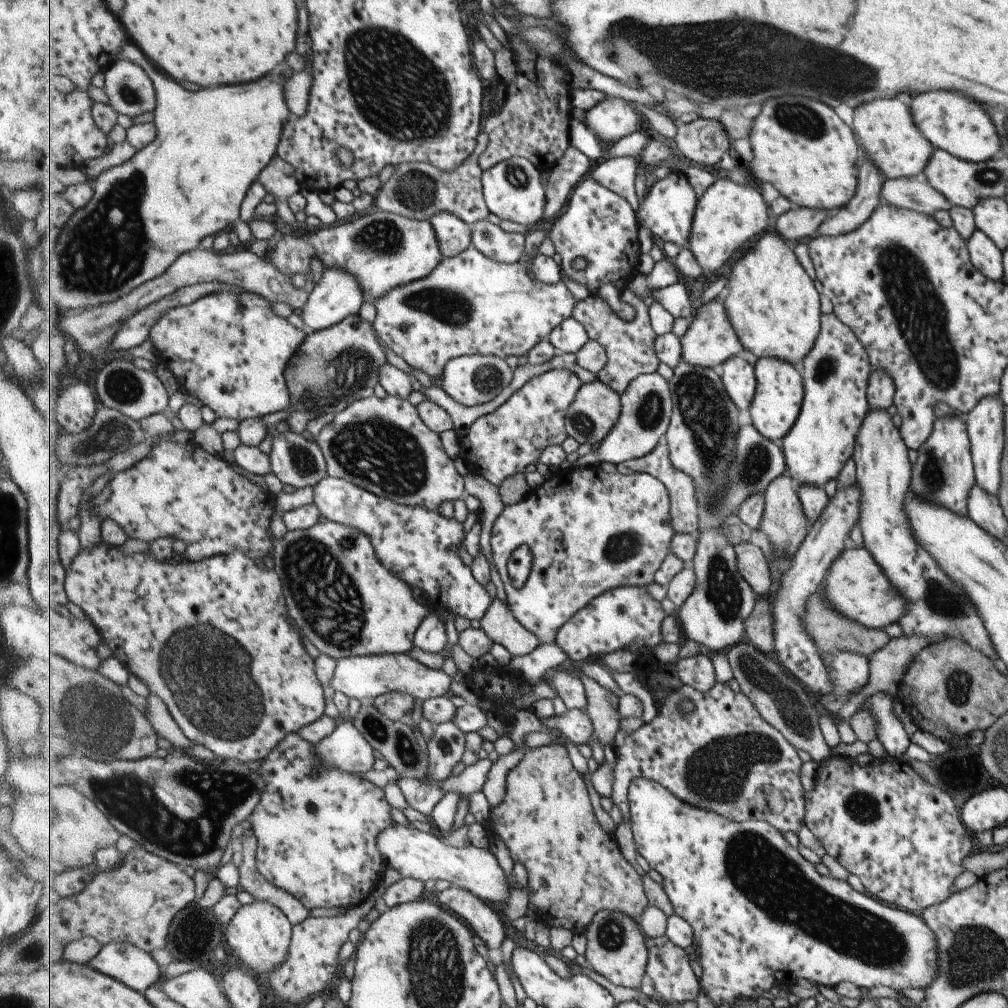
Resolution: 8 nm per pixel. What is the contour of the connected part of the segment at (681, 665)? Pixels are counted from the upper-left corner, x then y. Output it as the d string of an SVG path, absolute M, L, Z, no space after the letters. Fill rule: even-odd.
M706 653L681 659L678 662L678 674L683 684L701 692L711 690L718 681L713 659Z

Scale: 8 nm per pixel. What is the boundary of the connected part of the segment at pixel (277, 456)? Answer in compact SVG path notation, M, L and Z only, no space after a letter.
M295 431L273 438L271 452L274 474L295 489L315 486L328 475L328 462L316 442Z

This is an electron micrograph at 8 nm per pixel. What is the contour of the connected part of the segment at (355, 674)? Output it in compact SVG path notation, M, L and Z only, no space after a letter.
M384 654L384 655L363 655L356 657L347 657L338 661L338 665L331 679L331 686L339 692L346 694L349 698L356 698L359 702L373 701L378 696L391 691L403 691L412 694L414 698L421 698L426 701L435 697L444 697L449 688L451 688L451 677L443 671L436 671L427 665L420 663L415 657L407 654Z

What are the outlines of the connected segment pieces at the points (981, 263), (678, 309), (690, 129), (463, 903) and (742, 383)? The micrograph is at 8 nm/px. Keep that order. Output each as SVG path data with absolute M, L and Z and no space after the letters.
M975 229L966 240L966 251L970 263L991 280L1001 280L1002 252L991 242L988 236Z
M676 282L665 288L652 292L655 302L661 303L665 309L673 313L675 318L690 318L695 314L697 303L689 295L685 284Z
M698 118L679 124L673 140L681 155L703 166L717 166L731 146L724 124L714 119Z
M453 886L439 891L441 906L463 918L463 921L484 942L487 949L501 950L507 940L505 919L497 914L487 901L470 890Z
M741 356L730 358L719 369L725 388L741 410L750 410L758 390L756 365Z

